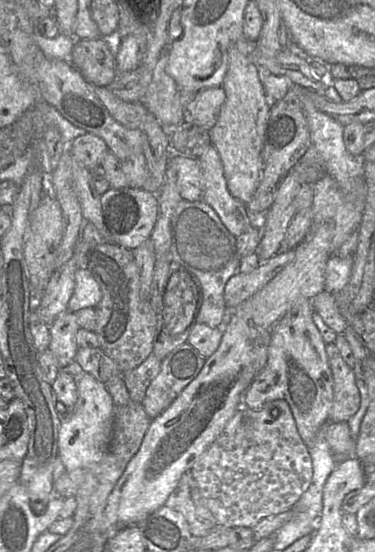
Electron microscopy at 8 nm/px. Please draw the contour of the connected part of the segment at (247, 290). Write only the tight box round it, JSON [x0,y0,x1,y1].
[224,249,295,311]

